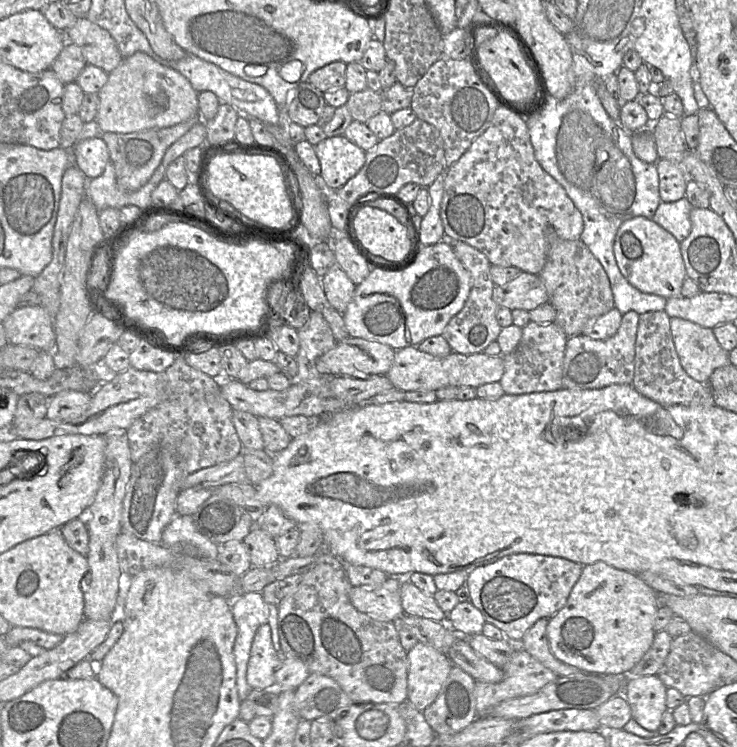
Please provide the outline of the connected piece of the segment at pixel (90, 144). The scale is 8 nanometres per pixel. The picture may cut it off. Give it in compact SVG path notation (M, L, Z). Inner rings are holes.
M100 136L77 142L69 151L74 165L88 180L100 176L110 161L107 145Z

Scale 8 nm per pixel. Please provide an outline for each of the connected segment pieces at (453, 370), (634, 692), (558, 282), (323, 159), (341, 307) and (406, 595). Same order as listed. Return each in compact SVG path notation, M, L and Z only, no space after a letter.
M416 346L396 350L394 362L387 377L394 388L408 391L437 391L443 387L475 387L499 382L504 373L503 356L489 356L485 353L464 355L452 351L448 356L435 357L420 351Z
M658 675L629 676L621 694L630 704L632 718L649 731L657 731L667 711L667 686Z
M552 226L545 228L547 260L540 272L549 298L556 310L553 323L558 325L568 337L583 334L587 325L615 307L609 277L599 260L581 239L569 241L558 236Z
M344 135L327 137L314 148L321 164L320 181L326 191L344 186L366 160L366 152Z
M337 263L329 268L321 281L327 300L343 314L353 298L356 285Z
M401 579L401 599L406 614L420 616L436 622L445 622L448 618L433 596L425 594L408 580Z

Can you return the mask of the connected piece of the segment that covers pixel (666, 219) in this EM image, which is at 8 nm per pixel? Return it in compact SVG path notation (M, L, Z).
M686 197L676 202L661 202L652 219L681 243L692 229L690 220L692 208Z

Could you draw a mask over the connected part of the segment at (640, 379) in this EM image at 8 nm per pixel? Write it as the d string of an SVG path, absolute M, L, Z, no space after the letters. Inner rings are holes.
M650 311L640 315L635 351L632 385L641 395L663 406L716 405L711 387L690 377L682 367L671 332L671 317L665 311Z

